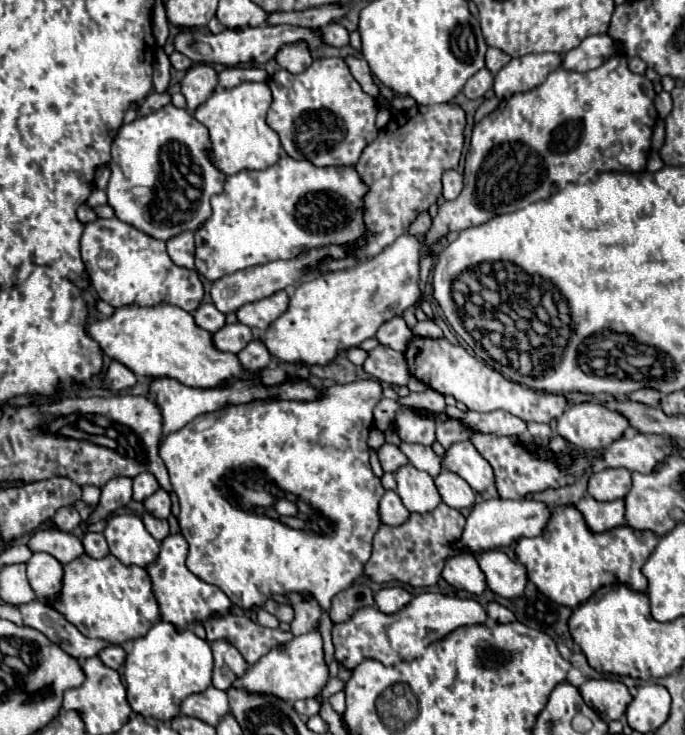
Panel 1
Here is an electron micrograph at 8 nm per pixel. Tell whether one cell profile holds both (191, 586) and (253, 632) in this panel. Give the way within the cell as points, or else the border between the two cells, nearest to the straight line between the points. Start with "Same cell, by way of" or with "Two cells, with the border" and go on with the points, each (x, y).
Two cells, with the border (203, 624), (205, 621), (208, 621), (213, 617), (224, 617), (234, 612)

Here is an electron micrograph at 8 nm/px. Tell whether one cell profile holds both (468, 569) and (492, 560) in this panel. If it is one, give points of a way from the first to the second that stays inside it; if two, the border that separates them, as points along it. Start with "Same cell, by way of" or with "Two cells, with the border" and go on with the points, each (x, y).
Two cells, with the border (475, 555), (477, 558), (477, 563), (479, 564), (481, 571), (483, 571), (484, 576), (486, 577), (488, 591)

